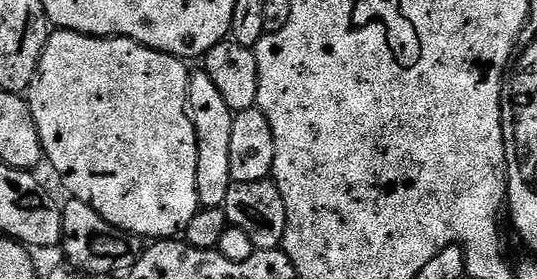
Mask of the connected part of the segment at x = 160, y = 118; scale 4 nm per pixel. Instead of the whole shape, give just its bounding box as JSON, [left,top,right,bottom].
[28,30,200,242]

